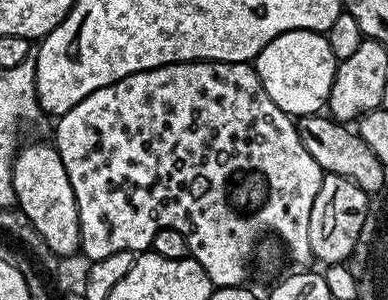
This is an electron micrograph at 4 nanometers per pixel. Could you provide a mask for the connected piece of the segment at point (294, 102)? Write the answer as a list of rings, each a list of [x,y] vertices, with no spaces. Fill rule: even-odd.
[[[288,31],[275,37],[259,52],[255,70],[267,97],[294,117],[318,114],[328,104],[338,60],[331,51],[327,34],[319,31]]]

